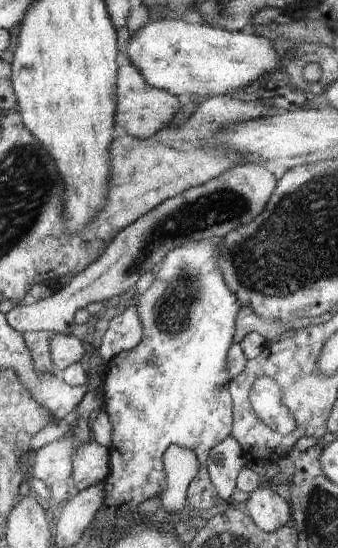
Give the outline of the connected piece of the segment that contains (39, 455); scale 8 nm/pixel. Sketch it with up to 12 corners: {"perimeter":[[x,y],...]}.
{"perimeter":[[87,392],[75,427],[34,452],[33,476],[59,504],[68,497],[74,452],[90,442],[88,417],[101,409],[102,392]]}

